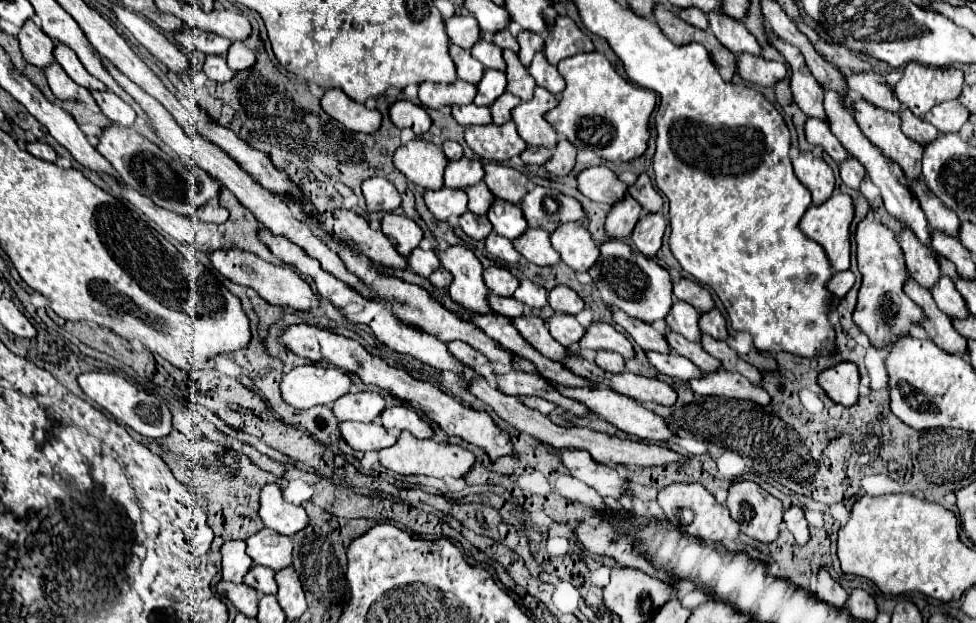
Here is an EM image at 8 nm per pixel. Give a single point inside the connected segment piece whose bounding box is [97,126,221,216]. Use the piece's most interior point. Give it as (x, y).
(140, 164)

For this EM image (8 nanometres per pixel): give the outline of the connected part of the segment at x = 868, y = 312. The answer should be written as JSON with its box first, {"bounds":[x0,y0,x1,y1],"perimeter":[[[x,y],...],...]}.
{"bounds":[853,214,925,348],"perimeter":[[[869,214],[863,222],[859,222],[855,242],[857,242],[857,266],[863,276],[863,282],[857,294],[853,322],[861,328],[861,332],[869,336],[871,346],[883,348],[887,344],[893,344],[901,336],[909,336],[909,326],[921,324],[925,320],[925,314],[903,292],[909,272],[905,268],[903,252],[893,232],[885,228],[881,222],[875,222],[873,214]]]}

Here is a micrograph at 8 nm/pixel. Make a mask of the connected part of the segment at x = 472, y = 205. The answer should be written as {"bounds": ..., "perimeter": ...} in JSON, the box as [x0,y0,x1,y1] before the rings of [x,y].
{"bounds":[465,182,495,216],"perimeter":[[[485,182],[471,186],[469,190],[465,190],[469,196],[469,210],[475,212],[477,216],[485,216],[489,212],[489,208],[493,206],[495,196],[491,194],[491,190],[485,186]]]}

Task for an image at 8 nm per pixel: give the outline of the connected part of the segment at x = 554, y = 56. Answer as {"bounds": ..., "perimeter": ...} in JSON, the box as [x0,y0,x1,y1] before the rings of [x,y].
{"bounds":[543,16,595,66],"perimeter":[[[559,16],[555,20],[555,26],[549,28],[545,48],[543,48],[549,64],[553,66],[557,66],[565,58],[571,58],[581,52],[591,52],[591,50],[595,50],[591,38],[585,32],[581,32],[579,26],[567,16]]]}

